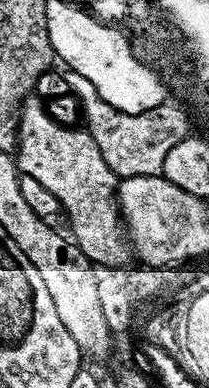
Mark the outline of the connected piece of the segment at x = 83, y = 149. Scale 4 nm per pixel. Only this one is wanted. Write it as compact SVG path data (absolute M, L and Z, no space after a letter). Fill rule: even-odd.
M28 96L24 98L22 107L17 115L17 126L19 122L19 154L17 153L17 169L20 175L32 178L39 186L44 186L57 201L63 205L63 210L67 213L67 222L71 225L69 229L70 237L81 248L81 252L89 259L94 265L103 268L120 269L123 265L134 261L134 251L129 245L129 239L125 233L124 227L121 225L121 215L119 212L119 203L117 201L117 175L111 171L109 164L105 164L105 156L101 156L101 148L97 148L97 144L93 140L93 136L86 129L74 130L71 126L62 126L59 122L54 122L53 119L47 115L47 110L41 103L35 99L35 96Z

